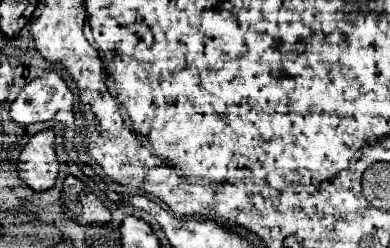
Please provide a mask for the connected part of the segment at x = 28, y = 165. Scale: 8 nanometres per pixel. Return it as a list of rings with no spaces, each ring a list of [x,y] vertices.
[[[45,129],[29,139],[23,153],[19,155],[19,177],[33,191],[45,191],[55,185],[59,175],[59,161],[55,153],[55,131]]]

